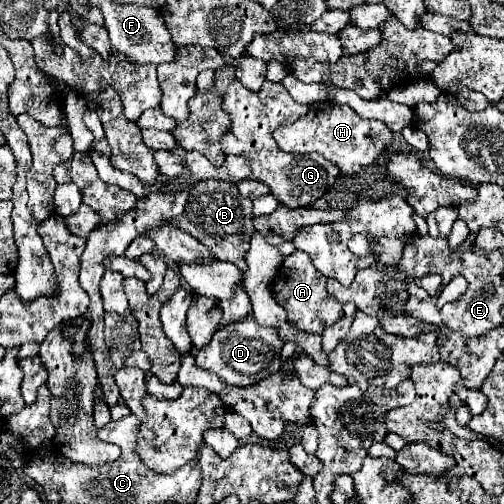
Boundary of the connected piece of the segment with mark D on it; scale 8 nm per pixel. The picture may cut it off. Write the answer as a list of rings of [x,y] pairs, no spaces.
[[[247,317],[235,325],[227,325],[225,329],[219,329],[205,349],[193,349],[191,353],[195,355],[199,367],[217,373],[223,381],[231,385],[247,387],[279,371],[281,347],[283,347],[283,339],[279,337],[277,329],[261,327],[253,317]]]

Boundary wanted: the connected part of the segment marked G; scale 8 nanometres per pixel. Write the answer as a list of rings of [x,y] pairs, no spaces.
[[[233,81],[223,97],[223,109],[231,113],[231,129],[221,137],[225,155],[243,155],[251,163],[253,179],[265,183],[273,197],[285,207],[297,209],[317,201],[329,187],[333,187],[339,169],[323,155],[291,155],[275,145],[273,131],[281,125],[293,125],[307,113],[307,105],[293,101],[281,83],[265,81],[259,91],[249,91],[241,81]]]

